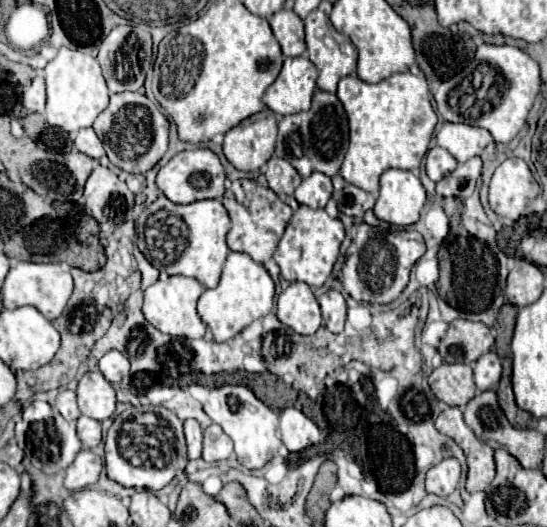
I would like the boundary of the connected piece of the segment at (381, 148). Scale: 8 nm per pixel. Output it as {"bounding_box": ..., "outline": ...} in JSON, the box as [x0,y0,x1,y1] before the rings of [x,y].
{"bounding_box":[338,71,436,197],"outline":[[[406,71],[380,83],[366,83],[348,75],[338,83],[338,99],[346,109],[350,125],[350,147],[340,167],[340,177],[346,183],[378,197],[378,179],[386,169],[418,169],[436,127],[426,77],[416,77]]]}

